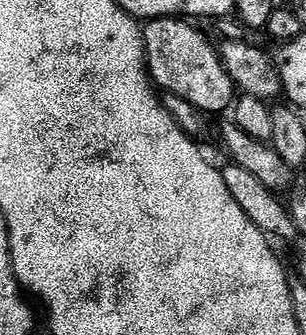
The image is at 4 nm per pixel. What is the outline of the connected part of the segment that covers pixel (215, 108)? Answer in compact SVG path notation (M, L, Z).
M175 16L150 19L142 27L143 57L147 59L148 75L160 91L181 96L204 114L214 116L232 109L237 89L223 67L220 51L211 47L210 40L195 26Z

